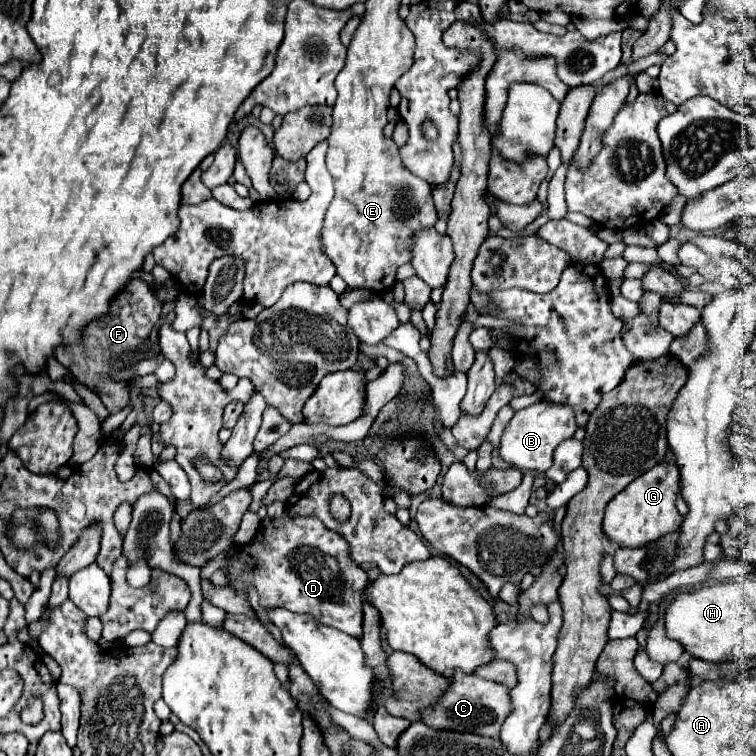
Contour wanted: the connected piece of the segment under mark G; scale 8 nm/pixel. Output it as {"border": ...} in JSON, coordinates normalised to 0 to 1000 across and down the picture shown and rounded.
{"border":[[[872,612],[845,634],[835,636],[816,657],[811,657],[800,673],[798,702],[821,724],[848,724],[872,713],[874,708],[901,697],[903,684],[893,671],[898,652],[898,620],[893,612]]]}

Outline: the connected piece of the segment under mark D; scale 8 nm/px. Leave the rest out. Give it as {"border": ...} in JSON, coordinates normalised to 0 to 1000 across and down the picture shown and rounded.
{"border":[[[353,681],[329,718],[306,724],[300,742],[298,761],[303,776],[324,787],[329,784],[327,776],[335,776],[345,803],[411,811],[425,824],[440,827],[464,843],[480,840],[478,782],[488,771],[485,758],[462,737],[462,718],[456,710],[430,700],[417,684],[388,684],[388,689],[382,689],[380,684],[358,687]]]}

